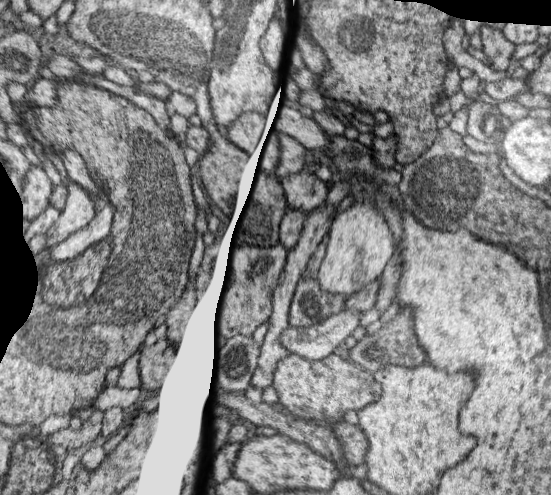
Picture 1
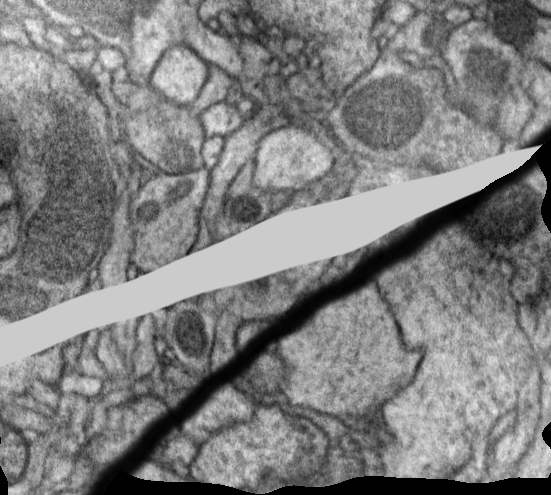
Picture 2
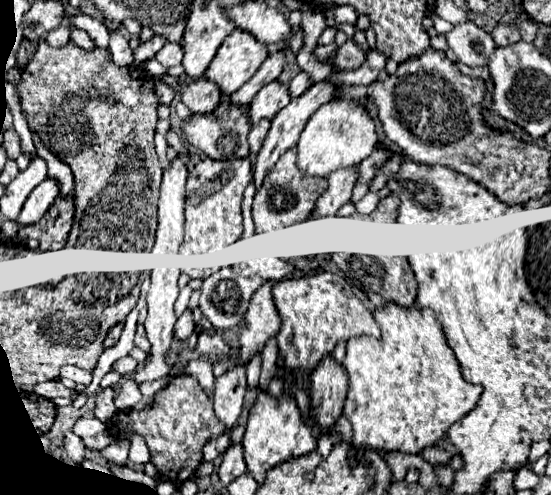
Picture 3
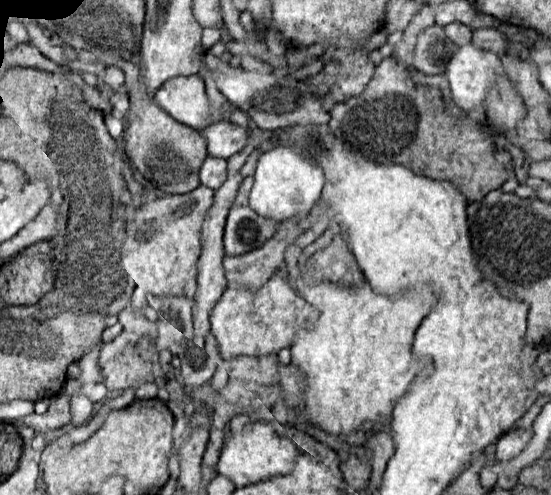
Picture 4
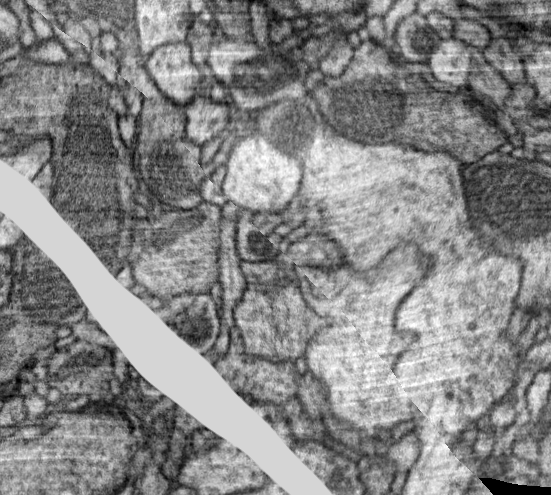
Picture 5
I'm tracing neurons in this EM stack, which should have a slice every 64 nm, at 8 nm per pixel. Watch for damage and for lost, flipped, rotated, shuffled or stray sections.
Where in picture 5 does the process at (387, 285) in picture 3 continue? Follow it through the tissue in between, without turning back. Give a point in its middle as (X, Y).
(315, 252)

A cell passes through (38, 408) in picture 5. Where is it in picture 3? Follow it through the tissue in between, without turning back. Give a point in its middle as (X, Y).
(105, 408)

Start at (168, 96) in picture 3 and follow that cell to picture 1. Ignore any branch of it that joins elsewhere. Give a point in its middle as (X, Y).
(178, 123)

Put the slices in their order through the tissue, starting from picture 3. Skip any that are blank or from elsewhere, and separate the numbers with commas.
3, 2, 1, 4, 5

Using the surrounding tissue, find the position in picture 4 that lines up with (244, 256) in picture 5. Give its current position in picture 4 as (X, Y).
(229, 248)

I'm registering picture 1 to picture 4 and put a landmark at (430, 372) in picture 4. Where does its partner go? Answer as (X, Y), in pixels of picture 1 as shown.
(472, 446)

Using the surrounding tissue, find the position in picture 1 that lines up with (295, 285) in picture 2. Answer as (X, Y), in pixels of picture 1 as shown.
(332, 336)

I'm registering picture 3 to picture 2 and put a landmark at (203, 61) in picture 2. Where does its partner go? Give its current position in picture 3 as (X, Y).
(262, 42)

